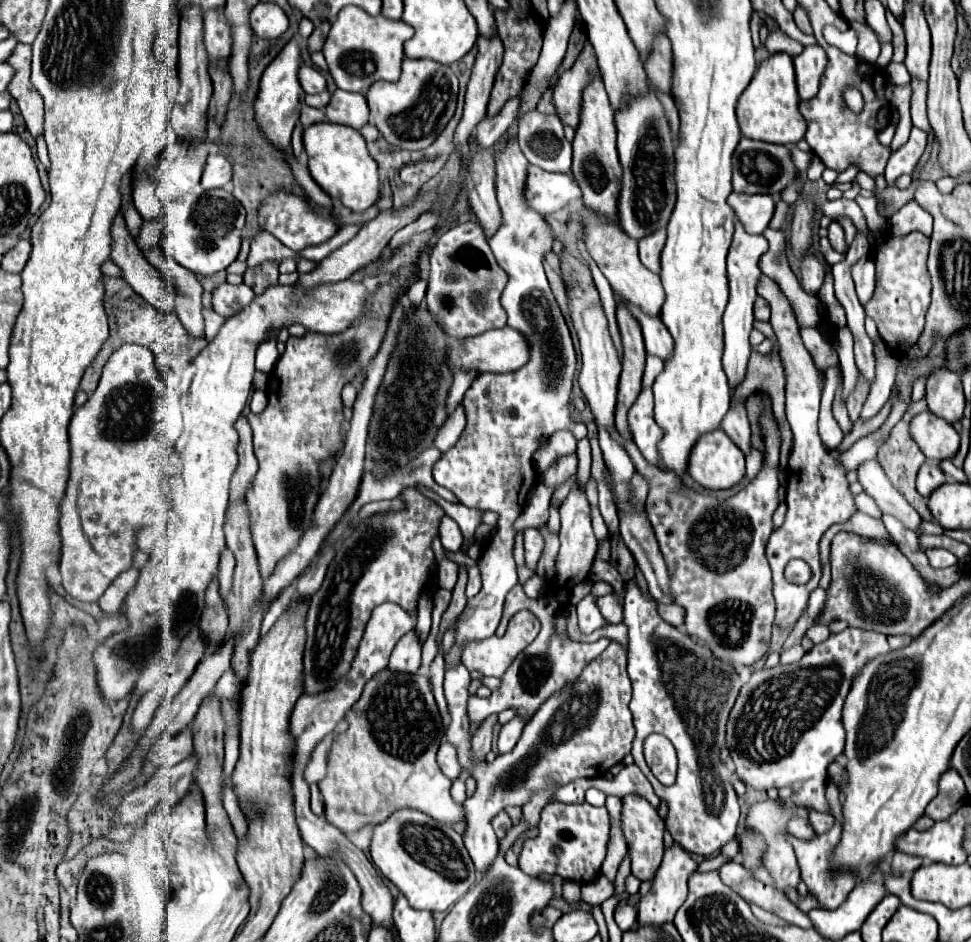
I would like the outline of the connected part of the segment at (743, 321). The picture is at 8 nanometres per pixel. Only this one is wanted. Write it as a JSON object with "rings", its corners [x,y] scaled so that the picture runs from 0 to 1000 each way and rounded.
{"rings":[[[758,236],[758,244],[754,251],[754,259],[750,265],[750,304],[752,304],[752,318],[746,331],[746,378],[744,378],[744,386],[746,386],[746,395],[750,399],[752,406],[752,414],[756,414],[768,397],[768,386],[772,380],[772,363],[770,357],[774,352],[774,325],[779,318],[779,301],[785,293],[781,278],[785,274],[785,270],[789,270],[791,265],[791,255],[787,251],[772,251],[762,236]]]}

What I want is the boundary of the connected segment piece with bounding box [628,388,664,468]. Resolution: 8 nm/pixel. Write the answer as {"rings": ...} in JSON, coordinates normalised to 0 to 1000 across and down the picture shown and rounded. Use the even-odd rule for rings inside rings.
{"rings":[[[665,412],[659,416],[655,427],[647,435],[647,454],[663,488],[680,497],[680,482],[678,482],[676,471],[680,469],[684,461],[680,459],[680,452],[676,450],[671,437],[674,437],[674,418],[671,418],[671,412]]]}

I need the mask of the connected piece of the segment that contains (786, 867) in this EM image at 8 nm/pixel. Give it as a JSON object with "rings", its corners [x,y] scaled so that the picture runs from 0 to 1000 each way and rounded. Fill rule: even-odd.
{"rings":[[[799,847],[799,849],[787,849],[787,851],[774,854],[770,858],[770,864],[768,864],[768,879],[781,883],[787,890],[787,894],[789,894],[789,902],[787,902],[787,909],[785,909],[785,919],[793,926],[793,930],[797,934],[797,941],[801,945],[805,945],[805,947],[809,943],[820,943],[822,936],[824,936],[824,921],[822,921],[820,909],[818,909],[816,896],[812,896],[809,875],[812,875],[812,870],[816,866],[824,866],[830,860],[832,860],[830,856],[820,856],[820,854],[809,851],[809,849],[805,854],[805,849]]]}

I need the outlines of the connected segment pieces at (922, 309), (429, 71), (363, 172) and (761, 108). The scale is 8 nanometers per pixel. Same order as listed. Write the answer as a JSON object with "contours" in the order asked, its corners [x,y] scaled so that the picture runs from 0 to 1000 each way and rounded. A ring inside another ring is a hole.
{"contours":[[[[937,246],[931,253],[912,253],[912,257],[900,268],[904,306],[900,310],[900,316],[892,323],[892,331],[896,338],[900,338],[908,361],[915,365],[917,372],[923,374],[935,372],[952,350],[952,335],[958,325],[960,306],[954,287],[956,259],[958,253],[947,246]]],[[[416,62],[414,79],[408,87],[389,85],[377,98],[385,134],[391,138],[398,151],[416,159],[437,159],[451,146],[461,127],[468,123],[470,102],[472,83],[463,70],[451,68],[443,62]]],[[[327,130],[313,138],[311,151],[317,163],[317,180],[321,189],[334,204],[348,208],[352,219],[363,225],[375,225],[389,212],[389,174],[379,163],[377,151],[369,138],[342,130]]],[[[807,55],[795,57],[793,62],[785,64],[774,89],[762,102],[762,110],[758,110],[758,123],[762,127],[762,138],[768,146],[787,149],[795,153],[820,153],[828,146],[830,127],[822,117],[822,96],[818,85],[818,68],[816,62]]]]}

